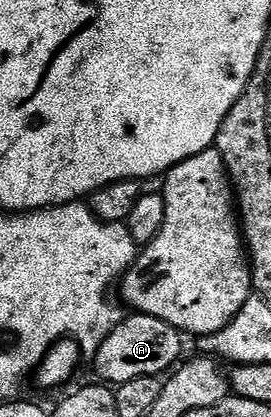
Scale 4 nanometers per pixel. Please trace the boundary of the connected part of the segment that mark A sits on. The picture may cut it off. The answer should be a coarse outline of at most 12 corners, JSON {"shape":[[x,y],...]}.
{"shape":[[133,311],[91,361],[113,387],[182,360],[181,330]]}

